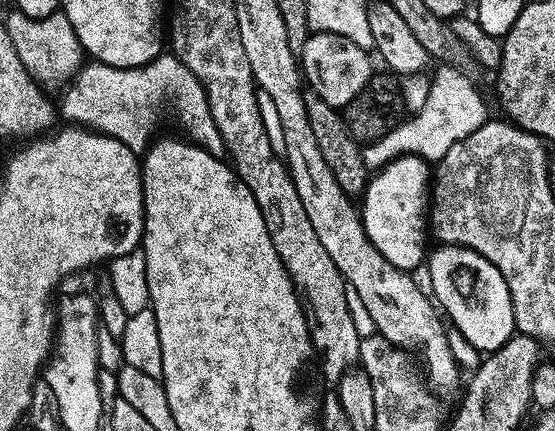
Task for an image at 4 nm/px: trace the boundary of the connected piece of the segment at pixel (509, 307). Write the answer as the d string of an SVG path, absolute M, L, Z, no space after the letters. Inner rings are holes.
M439 246L436 249L430 253L429 268L431 264L430 291L438 307L477 351L490 354L501 350L517 332L511 291L501 270L468 248Z

